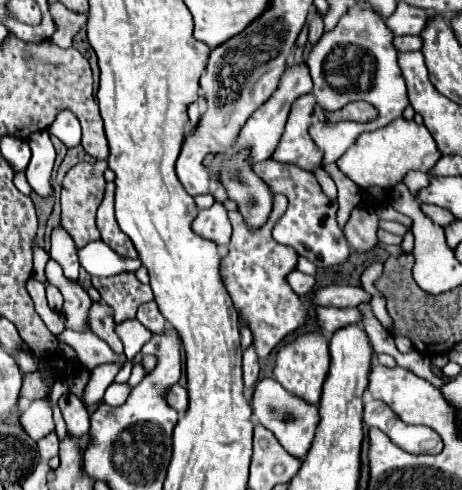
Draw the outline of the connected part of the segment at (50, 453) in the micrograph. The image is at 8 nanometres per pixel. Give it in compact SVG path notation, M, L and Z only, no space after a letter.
M52 432L52 434L48 434L48 436L44 436L42 440L38 440L38 452L40 452L40 458L42 460L50 460L50 458L54 458L54 456L58 456L58 438L56 438L56 432Z

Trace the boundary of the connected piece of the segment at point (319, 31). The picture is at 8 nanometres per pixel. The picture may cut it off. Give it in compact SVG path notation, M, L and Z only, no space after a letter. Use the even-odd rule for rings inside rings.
M318 14L310 16L310 32L308 32L308 42L314 46L318 42L318 38L324 34L324 22Z

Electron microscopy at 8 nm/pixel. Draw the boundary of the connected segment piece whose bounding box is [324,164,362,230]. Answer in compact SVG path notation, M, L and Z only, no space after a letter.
M336 164L324 166L324 170L326 170L326 172L332 176L332 180L336 182L338 191L337 222L340 229L343 230L350 217L350 212L352 212L354 206L362 200L362 194L360 194L360 188L358 188L344 172L340 172L340 168L338 168Z

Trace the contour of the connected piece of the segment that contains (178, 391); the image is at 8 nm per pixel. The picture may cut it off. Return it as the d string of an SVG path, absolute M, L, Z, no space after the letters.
M180 384L172 386L172 390L168 390L168 394L166 394L166 402L168 402L172 408L176 408L178 414L182 416L182 414L186 412L186 408L188 408L188 394L186 394L186 388L182 388Z

